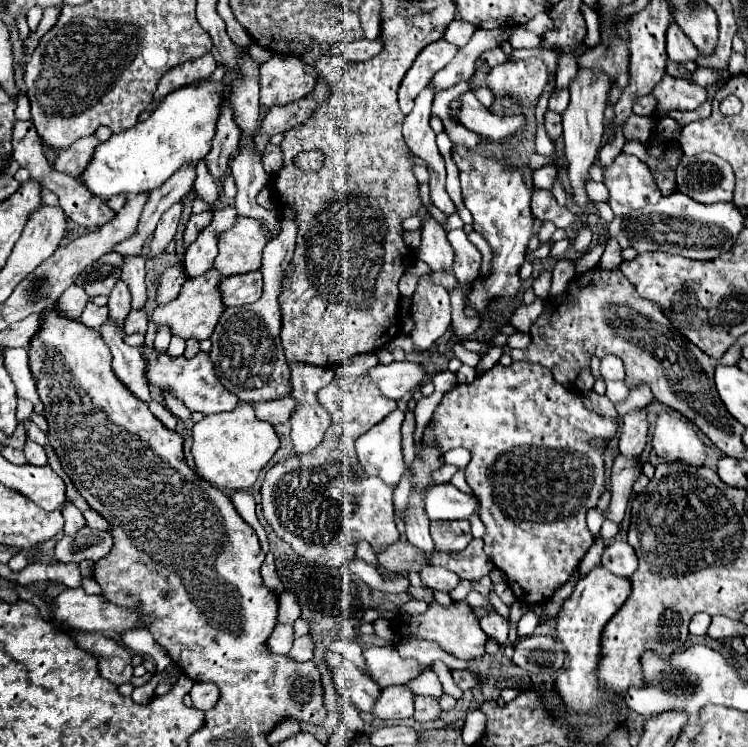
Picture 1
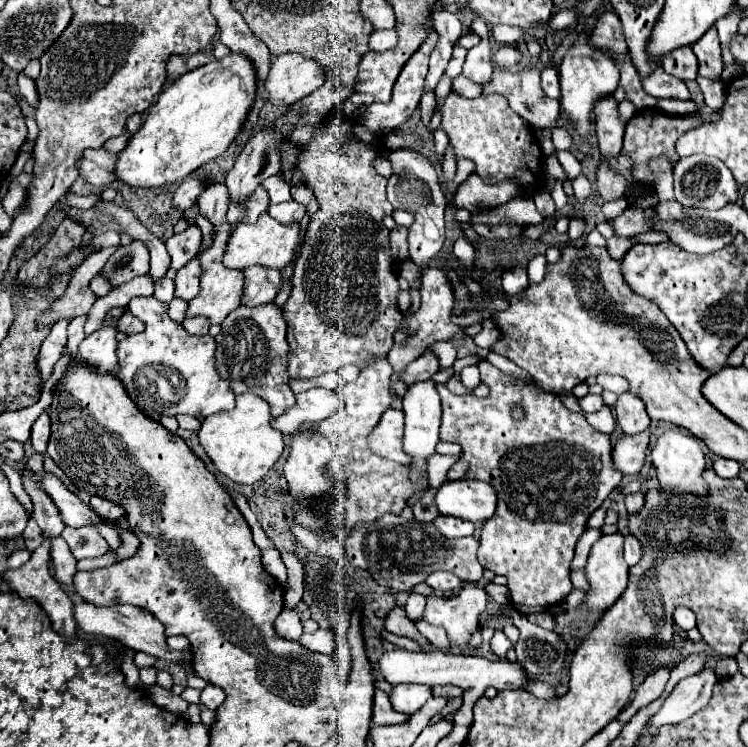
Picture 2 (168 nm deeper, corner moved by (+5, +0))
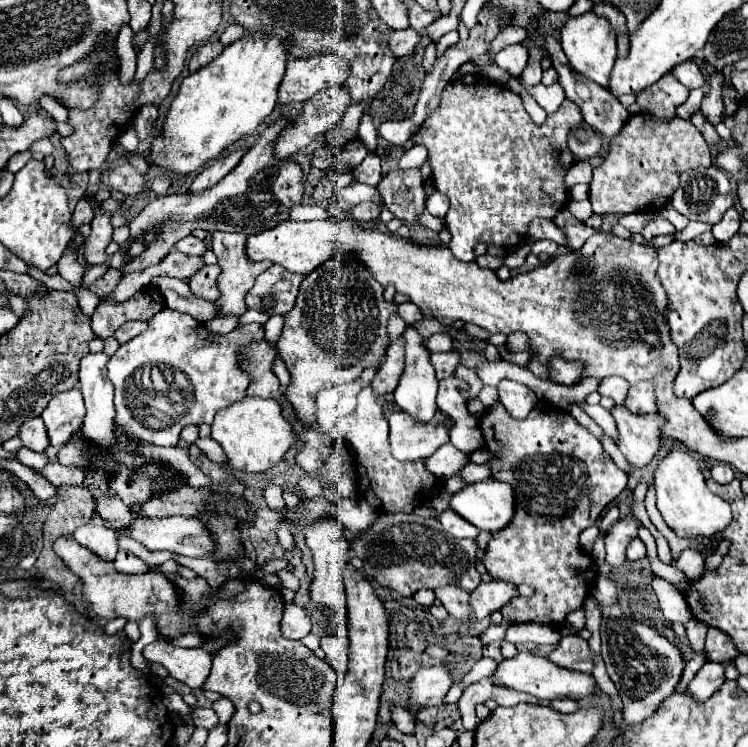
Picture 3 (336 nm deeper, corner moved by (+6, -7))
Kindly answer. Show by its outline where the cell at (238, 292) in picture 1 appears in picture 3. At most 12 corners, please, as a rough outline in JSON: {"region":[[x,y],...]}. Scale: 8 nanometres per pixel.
{"region":[[270,266],[246,294],[248,308],[284,316],[302,274]]}

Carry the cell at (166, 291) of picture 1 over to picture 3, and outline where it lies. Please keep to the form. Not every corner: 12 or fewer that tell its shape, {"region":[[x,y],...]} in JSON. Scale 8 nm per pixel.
{"region":[[204,266],[188,278],[190,292],[216,300],[218,266]]}

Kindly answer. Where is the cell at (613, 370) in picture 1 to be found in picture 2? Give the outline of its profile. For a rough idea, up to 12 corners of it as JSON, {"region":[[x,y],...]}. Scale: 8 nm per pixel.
{"region":[[597,375],[603,389],[623,395],[629,383],[619,375]]}

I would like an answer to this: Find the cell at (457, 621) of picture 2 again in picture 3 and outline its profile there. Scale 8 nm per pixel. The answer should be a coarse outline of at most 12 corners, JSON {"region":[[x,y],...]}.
{"region":[[492,580],[470,592],[472,620],[486,618],[512,596],[512,584]]}

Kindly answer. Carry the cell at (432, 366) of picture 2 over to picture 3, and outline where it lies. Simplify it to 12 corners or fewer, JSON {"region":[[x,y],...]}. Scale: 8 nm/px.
{"region":[[456,350],[448,354],[430,354],[436,378],[444,380],[454,374],[460,364]]}

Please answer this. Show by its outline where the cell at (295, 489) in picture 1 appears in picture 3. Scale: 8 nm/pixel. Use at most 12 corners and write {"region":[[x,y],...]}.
{"region":[[372,386],[328,436],[358,454],[362,498],[410,514],[438,480],[396,462]]}

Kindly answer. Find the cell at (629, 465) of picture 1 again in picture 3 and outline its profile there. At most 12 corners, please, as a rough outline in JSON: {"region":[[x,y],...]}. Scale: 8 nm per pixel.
{"region":[[622,406],[612,416],[618,448],[634,470],[660,446],[660,416],[636,418]]}

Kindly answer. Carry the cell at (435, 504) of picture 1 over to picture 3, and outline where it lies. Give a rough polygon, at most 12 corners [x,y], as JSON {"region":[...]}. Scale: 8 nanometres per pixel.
{"region":[[466,484],[450,508],[478,530],[512,520],[512,486]]}

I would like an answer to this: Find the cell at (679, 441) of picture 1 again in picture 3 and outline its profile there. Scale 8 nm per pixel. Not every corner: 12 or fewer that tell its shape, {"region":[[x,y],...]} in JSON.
{"region":[[688,450],[654,472],[658,510],[680,538],[720,534],[730,504]]}

